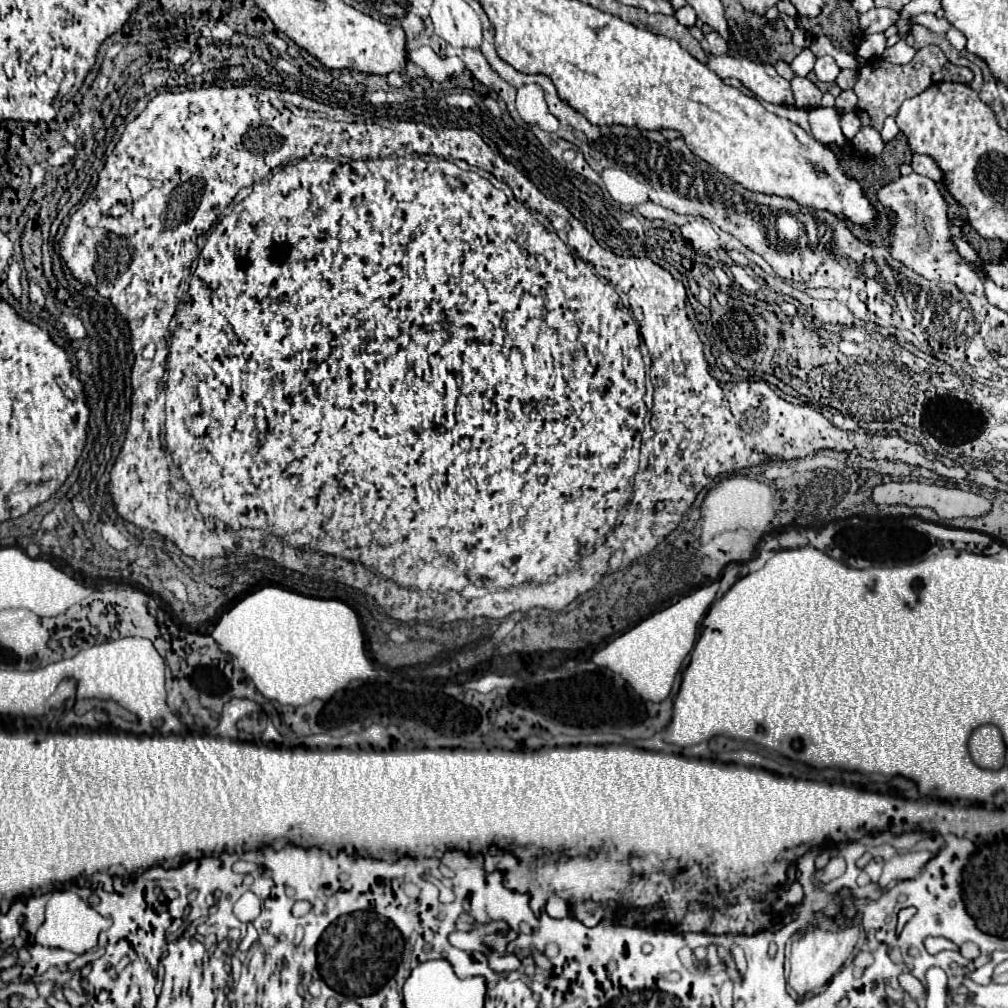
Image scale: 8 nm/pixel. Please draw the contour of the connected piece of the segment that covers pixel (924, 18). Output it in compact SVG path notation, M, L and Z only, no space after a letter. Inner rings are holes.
M923 13L923 15L915 15L913 19L911 19L911 23L919 23L919 25L923 25L932 32L945 34L947 29L951 27L951 23L947 21L944 17L938 19L935 14L932 13Z

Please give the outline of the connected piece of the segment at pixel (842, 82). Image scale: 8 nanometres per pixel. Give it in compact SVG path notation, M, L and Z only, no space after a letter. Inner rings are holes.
M843 69L837 77L837 85L841 89L853 89L855 81L857 81L857 71L851 71L851 69Z

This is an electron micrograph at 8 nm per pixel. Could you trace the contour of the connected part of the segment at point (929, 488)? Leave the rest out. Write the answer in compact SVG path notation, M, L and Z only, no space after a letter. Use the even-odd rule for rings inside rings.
M885 483L877 485L871 495L873 503L877 505L907 505L907 507L929 507L943 519L957 519L957 517L983 517L991 511L991 501L983 495L975 495L971 491L961 491L957 487L939 487L927 483Z

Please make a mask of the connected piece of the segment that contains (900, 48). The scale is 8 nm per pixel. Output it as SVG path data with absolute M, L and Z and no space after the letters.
M903 39L899 43L895 43L893 47L887 47L883 53L883 59L889 63L897 63L897 65L905 65L915 57L915 49L909 47Z

